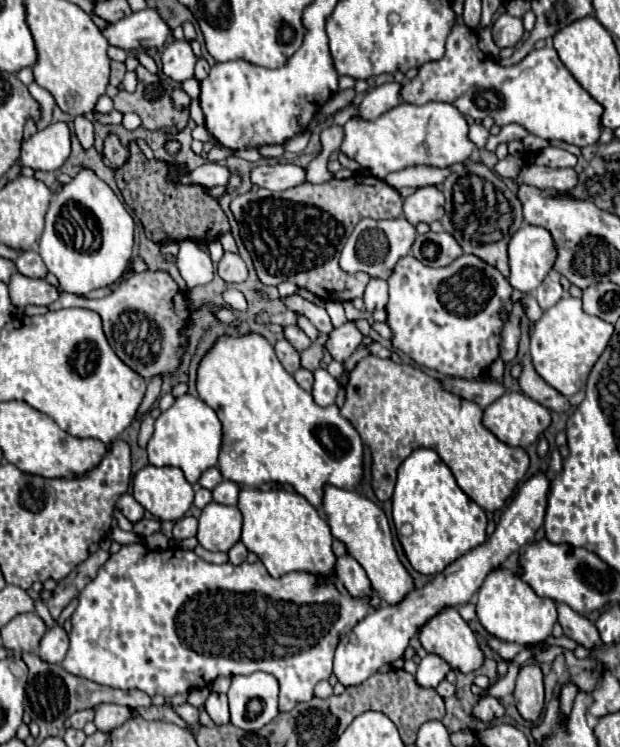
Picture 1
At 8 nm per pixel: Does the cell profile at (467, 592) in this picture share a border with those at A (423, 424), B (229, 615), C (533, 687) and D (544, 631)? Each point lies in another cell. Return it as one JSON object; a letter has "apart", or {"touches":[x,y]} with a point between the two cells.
{"A":{"touches":[514,492]},"B":{"touches":[343,635]},"C":"apart","D":{"touches":[484,579]}}

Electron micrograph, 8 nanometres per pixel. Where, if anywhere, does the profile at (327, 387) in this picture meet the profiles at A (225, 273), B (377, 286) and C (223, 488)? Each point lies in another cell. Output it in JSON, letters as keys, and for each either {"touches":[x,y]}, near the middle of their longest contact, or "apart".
{"A":"apart","B":"apart","C":"apart"}

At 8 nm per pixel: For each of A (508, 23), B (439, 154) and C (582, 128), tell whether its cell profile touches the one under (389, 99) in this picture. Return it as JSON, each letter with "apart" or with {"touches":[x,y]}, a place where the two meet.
{"A":"apart","B":{"touches":[379,116]},"C":{"touches":[399,91]}}

